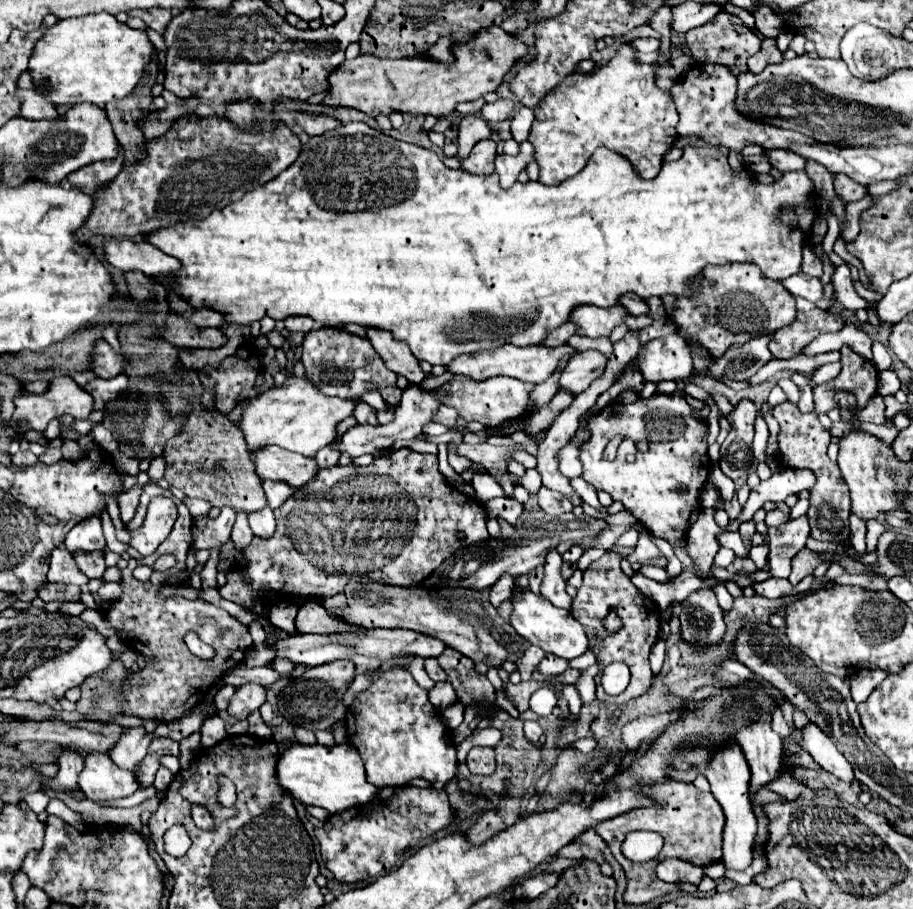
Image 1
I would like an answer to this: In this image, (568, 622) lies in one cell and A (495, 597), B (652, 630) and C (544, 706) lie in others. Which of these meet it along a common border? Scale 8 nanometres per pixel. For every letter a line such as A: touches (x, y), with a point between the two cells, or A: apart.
A: touches (510, 590)
B: touches (580, 625)
C: apart

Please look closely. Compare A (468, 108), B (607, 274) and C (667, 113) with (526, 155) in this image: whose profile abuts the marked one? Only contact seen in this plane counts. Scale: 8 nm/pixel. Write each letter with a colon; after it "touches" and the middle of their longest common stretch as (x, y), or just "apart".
A: apart
B: touches (500, 184)
C: touches (532, 147)

